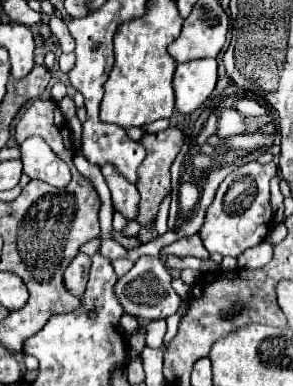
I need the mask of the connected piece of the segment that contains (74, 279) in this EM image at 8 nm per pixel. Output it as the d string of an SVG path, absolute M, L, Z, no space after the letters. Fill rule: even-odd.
M78 254L70 266L64 272L64 286L70 294L74 296L82 296L86 282L88 282L88 270L90 270L90 256L86 254Z

